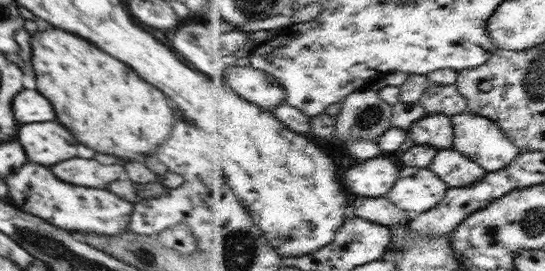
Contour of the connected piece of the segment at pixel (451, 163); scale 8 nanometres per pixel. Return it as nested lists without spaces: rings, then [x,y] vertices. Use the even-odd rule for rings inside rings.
[[[456,147],[441,150],[430,166],[447,182],[450,188],[471,187],[483,181],[488,171]]]

